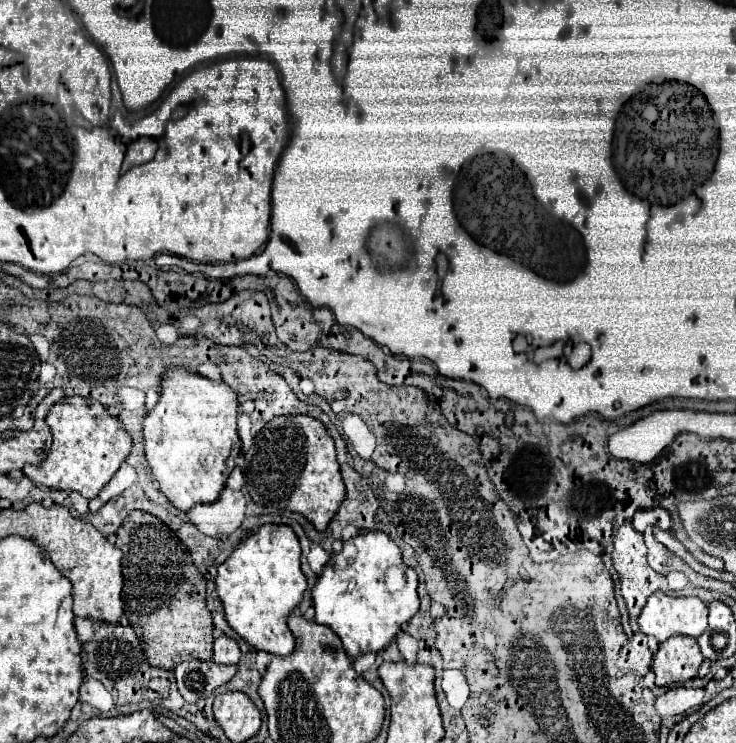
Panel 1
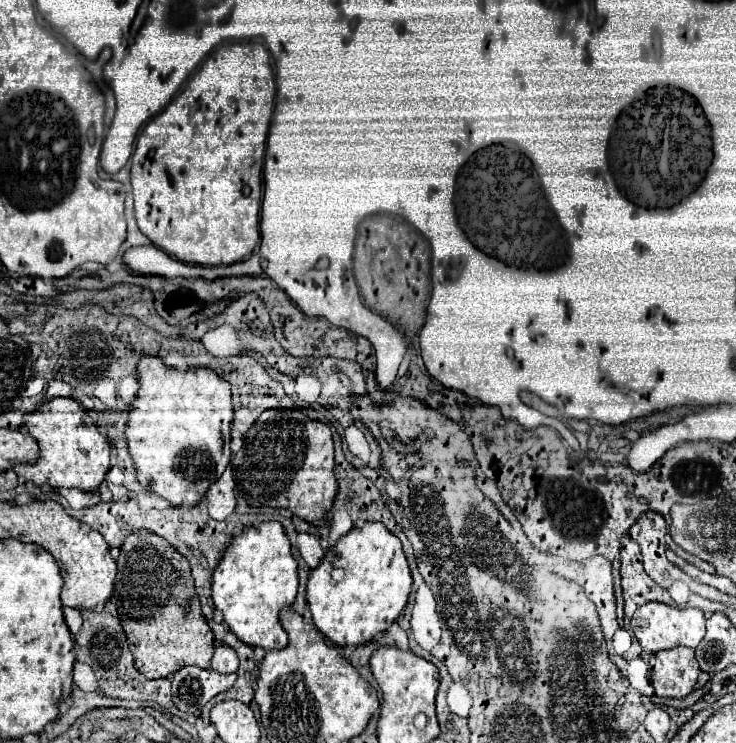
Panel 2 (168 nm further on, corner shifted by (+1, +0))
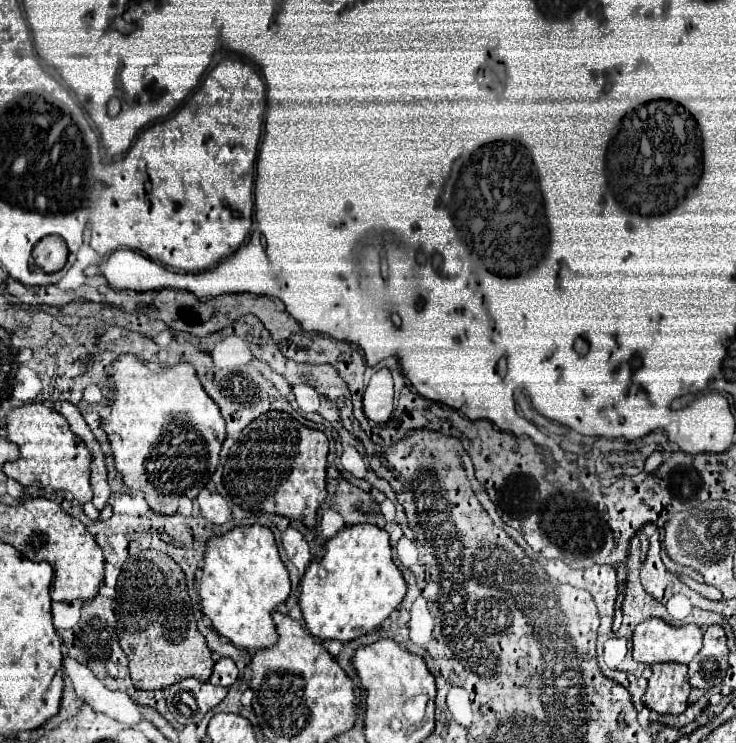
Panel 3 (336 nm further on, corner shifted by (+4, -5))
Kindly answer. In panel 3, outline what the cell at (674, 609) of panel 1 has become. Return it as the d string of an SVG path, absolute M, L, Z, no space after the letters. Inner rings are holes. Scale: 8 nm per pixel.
M648 619L634 631L632 657L644 665L684 663L688 665L702 649L702 631L698 625L672 627L662 619Z

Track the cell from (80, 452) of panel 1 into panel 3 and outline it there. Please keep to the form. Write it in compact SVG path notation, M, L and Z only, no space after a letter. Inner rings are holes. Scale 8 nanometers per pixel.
M28 403L12 409L6 417L6 437L20 447L20 457L2 465L6 477L16 479L20 485L50 487L56 491L68 491L78 503L92 499L90 489L90 451L84 443L76 441L68 421L58 413L50 411L42 403Z

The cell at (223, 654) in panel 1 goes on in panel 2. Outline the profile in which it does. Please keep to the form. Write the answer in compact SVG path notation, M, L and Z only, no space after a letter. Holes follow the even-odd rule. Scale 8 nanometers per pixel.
M217 644L213 660L211 660L211 668L217 670L217 672L229 674L229 672L235 672L237 666L239 666L237 652L231 646L227 646L227 644Z

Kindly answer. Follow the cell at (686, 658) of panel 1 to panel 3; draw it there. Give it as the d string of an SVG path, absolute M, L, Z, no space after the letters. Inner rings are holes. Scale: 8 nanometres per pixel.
M678 663L652 665L652 677L644 693L644 705L660 715L680 715L688 707L688 667Z

